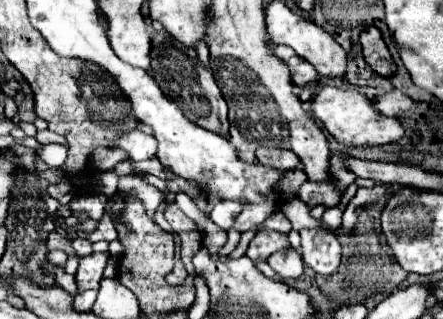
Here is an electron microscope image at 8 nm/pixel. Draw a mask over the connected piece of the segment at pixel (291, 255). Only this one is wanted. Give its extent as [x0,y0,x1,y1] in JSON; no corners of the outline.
[268,248,304,280]

